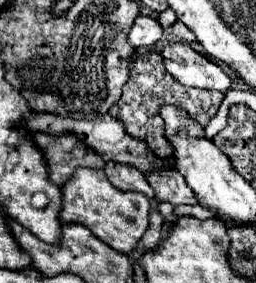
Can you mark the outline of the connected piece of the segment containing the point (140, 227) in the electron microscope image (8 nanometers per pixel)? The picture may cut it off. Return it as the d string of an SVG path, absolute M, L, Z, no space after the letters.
M79 167L63 187L63 211L59 215L63 225L85 225L95 237L119 253L131 253L149 227L149 199L143 193L123 193L109 183L103 171Z

